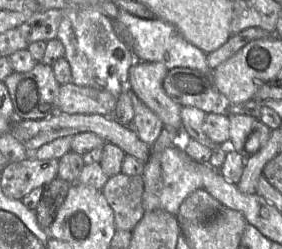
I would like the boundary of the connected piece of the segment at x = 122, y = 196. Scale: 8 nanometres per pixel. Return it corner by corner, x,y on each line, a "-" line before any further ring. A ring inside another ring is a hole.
119,173
104,185
103,195
113,210
116,230
131,231
142,219
143,175
128,176

